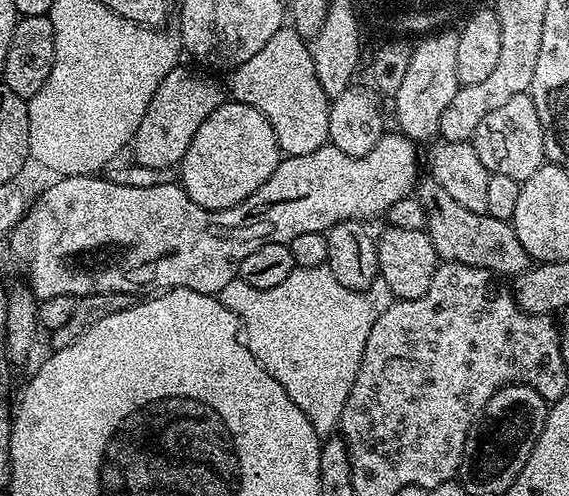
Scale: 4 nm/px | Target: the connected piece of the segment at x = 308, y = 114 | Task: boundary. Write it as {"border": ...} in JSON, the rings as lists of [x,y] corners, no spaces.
{"border":[[[282,27],[275,31],[271,39],[251,59],[232,70],[232,100],[255,107],[271,123],[271,131],[275,131],[275,139],[279,143],[285,157],[295,155],[311,155],[311,151],[319,151],[329,140],[328,113],[331,98],[319,87],[319,79],[315,75],[315,63],[309,54],[306,38],[298,35],[292,27]]]}

